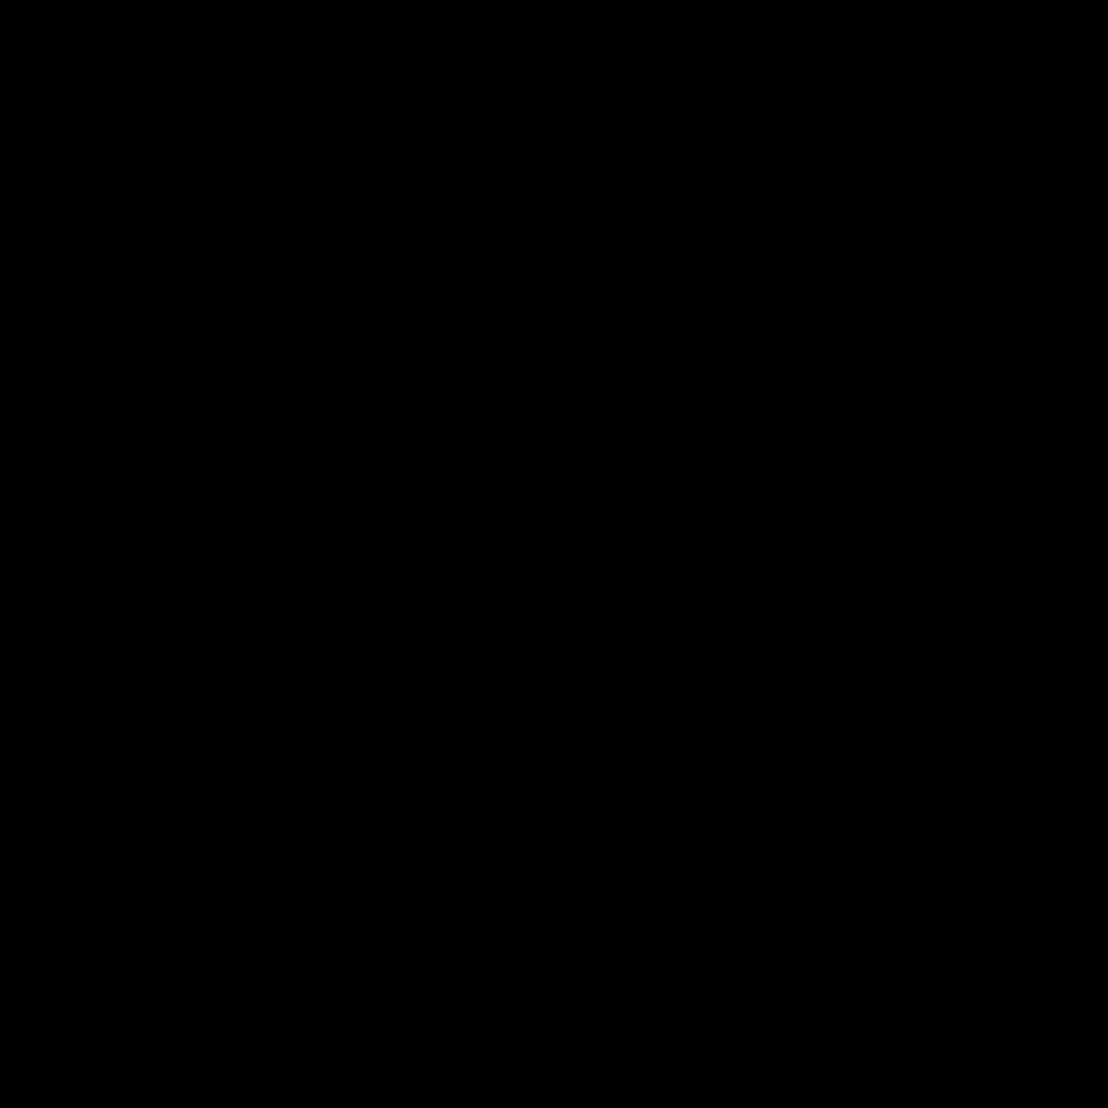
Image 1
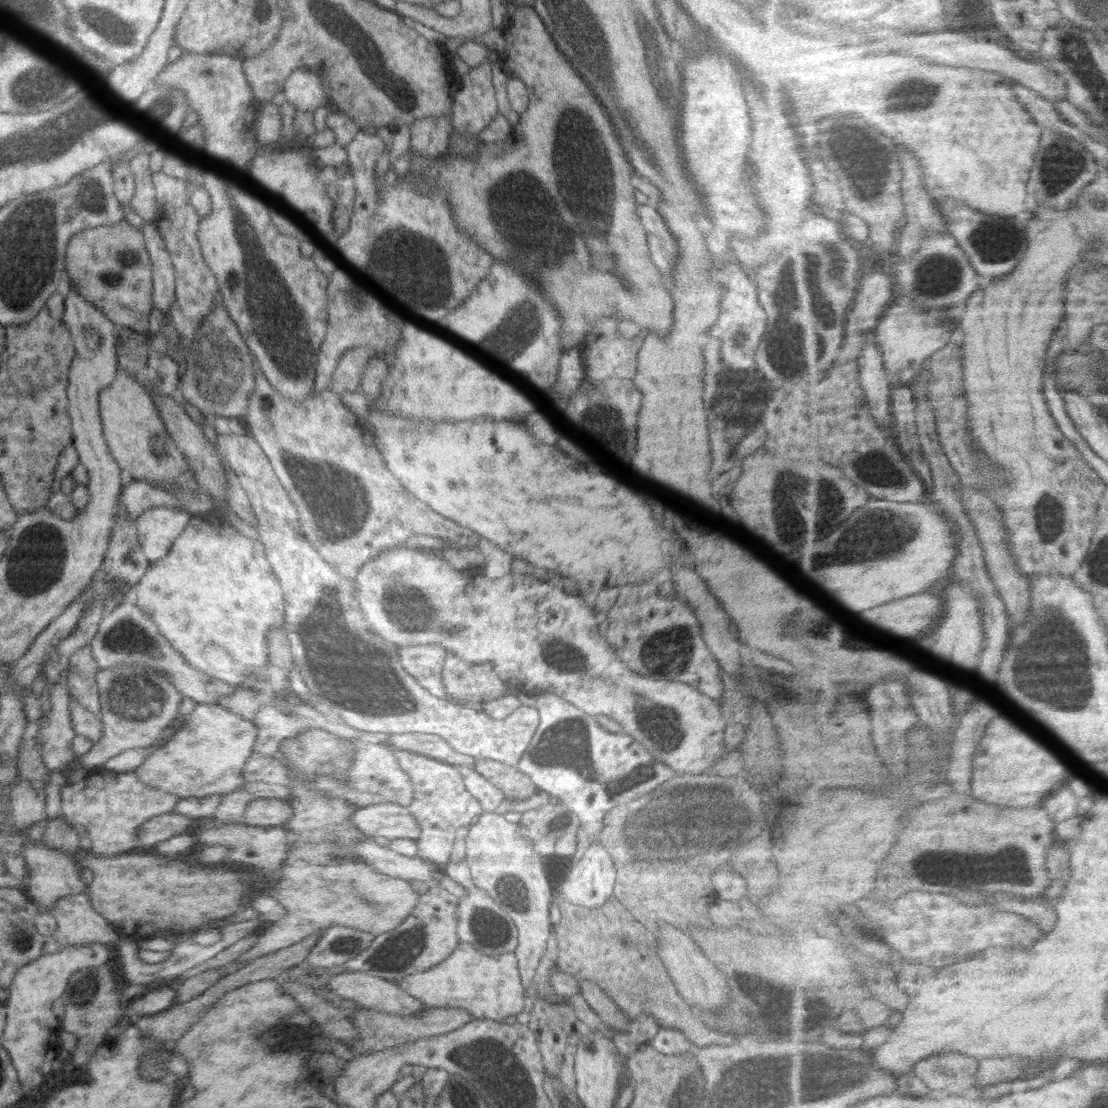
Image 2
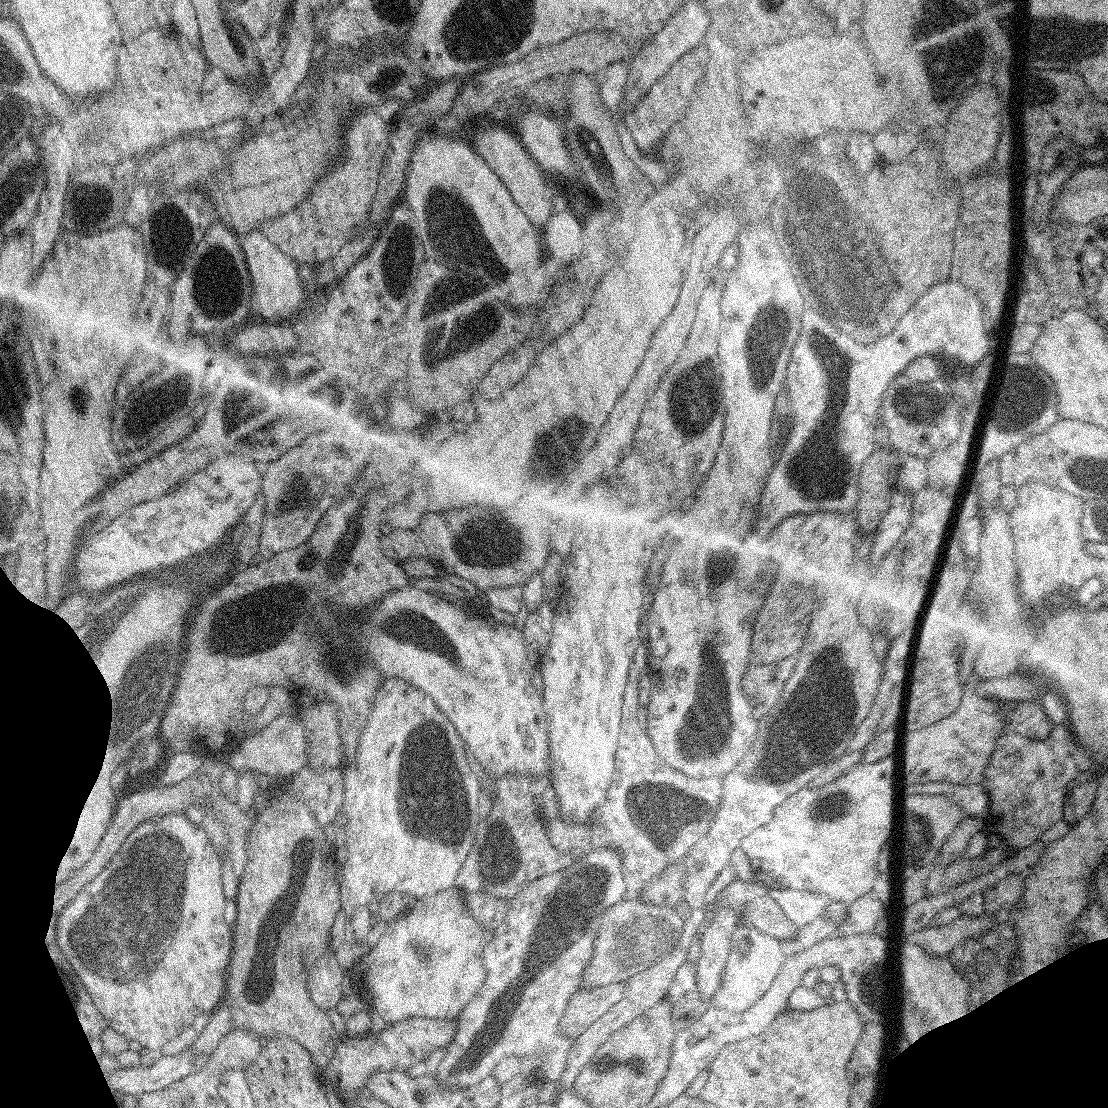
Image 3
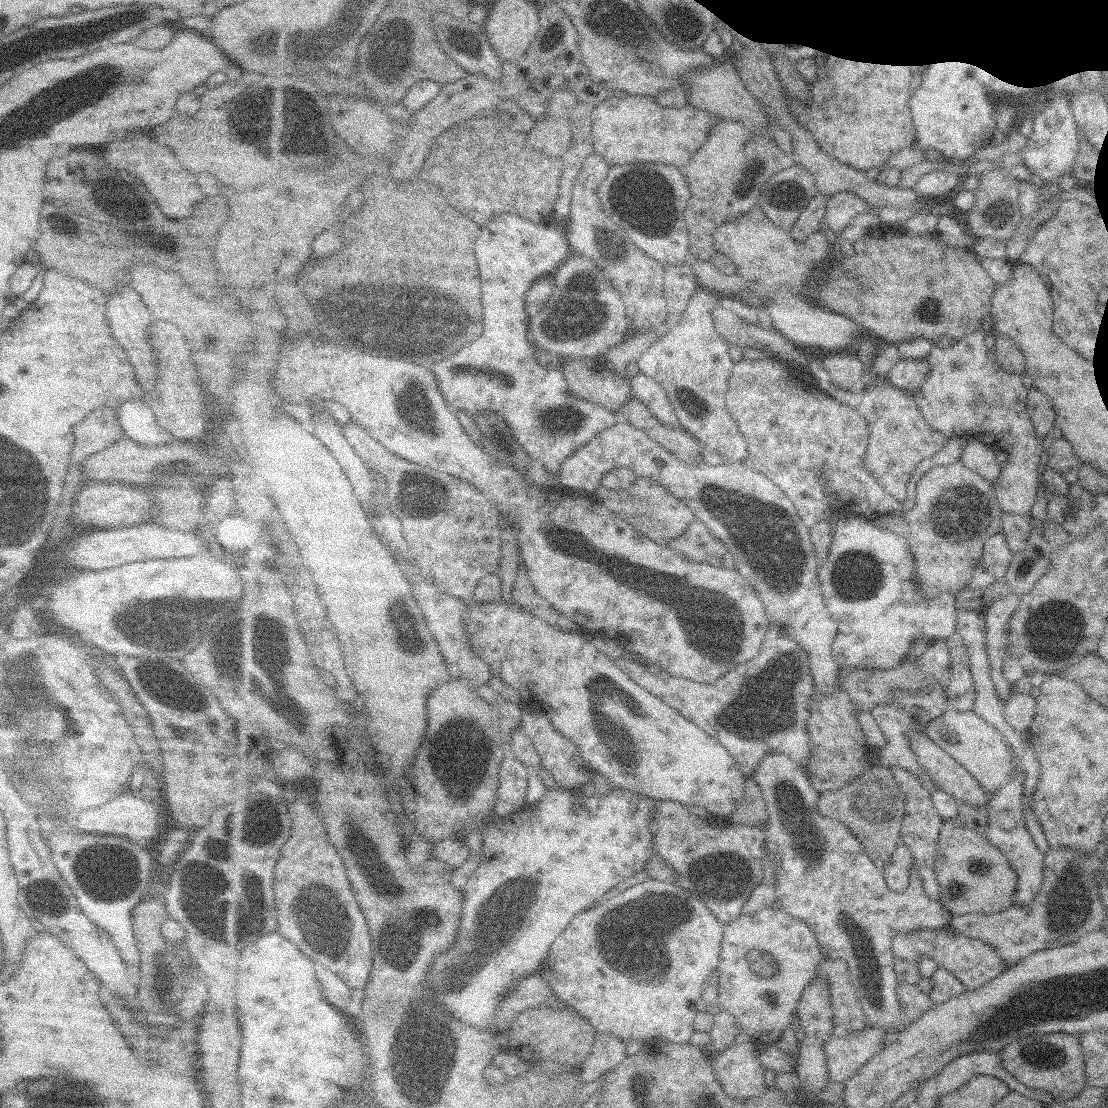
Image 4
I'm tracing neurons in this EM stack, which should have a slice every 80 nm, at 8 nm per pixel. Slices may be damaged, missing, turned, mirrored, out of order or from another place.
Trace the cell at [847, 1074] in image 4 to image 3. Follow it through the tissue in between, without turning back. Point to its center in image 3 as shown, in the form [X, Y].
[422, 1096]

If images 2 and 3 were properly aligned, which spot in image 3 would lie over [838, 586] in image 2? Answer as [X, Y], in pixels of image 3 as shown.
[511, 246]

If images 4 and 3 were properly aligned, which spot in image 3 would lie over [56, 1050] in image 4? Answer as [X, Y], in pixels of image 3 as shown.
[59, 336]

